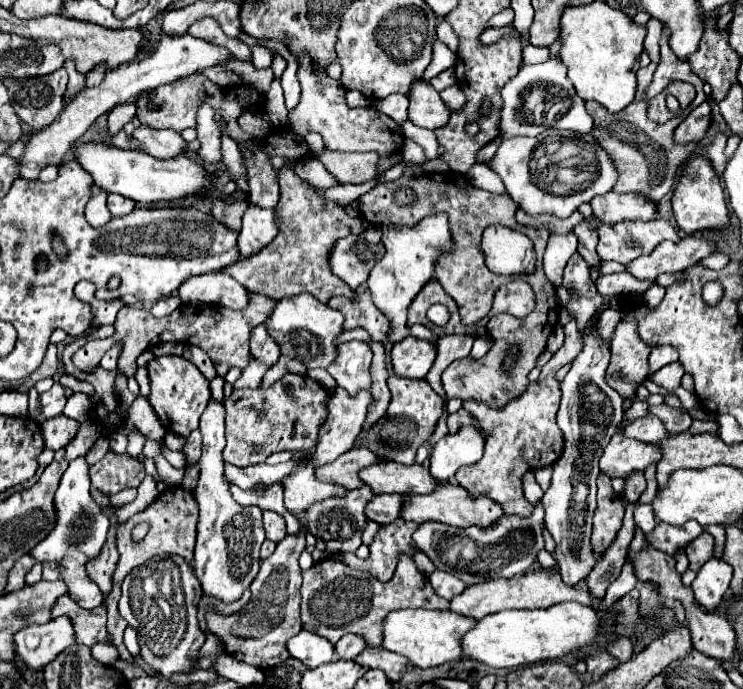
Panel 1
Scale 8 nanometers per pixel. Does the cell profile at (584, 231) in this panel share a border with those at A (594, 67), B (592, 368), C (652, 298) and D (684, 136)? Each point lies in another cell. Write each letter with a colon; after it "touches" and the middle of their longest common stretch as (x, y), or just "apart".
A: apart
B: touches (583, 259)
C: apart
D: apart

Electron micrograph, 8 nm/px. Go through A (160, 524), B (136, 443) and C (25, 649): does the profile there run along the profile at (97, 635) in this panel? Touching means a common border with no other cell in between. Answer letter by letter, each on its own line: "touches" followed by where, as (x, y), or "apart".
A: touches (106, 623)
B: apart
C: touches (71, 625)

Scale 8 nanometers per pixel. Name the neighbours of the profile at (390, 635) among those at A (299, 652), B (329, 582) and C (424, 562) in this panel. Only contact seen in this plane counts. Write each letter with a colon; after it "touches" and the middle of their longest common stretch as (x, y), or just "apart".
A: apart
B: touches (405, 608)
C: apart

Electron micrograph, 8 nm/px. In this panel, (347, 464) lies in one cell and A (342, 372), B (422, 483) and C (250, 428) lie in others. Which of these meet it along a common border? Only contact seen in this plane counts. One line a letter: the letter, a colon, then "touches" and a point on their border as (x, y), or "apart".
A: apart
B: touches (363, 468)
C: apart

